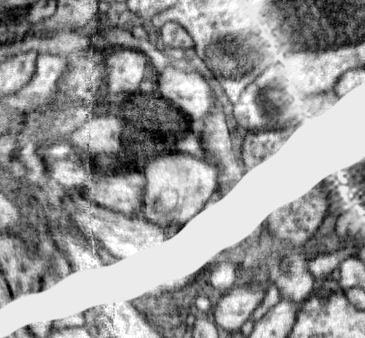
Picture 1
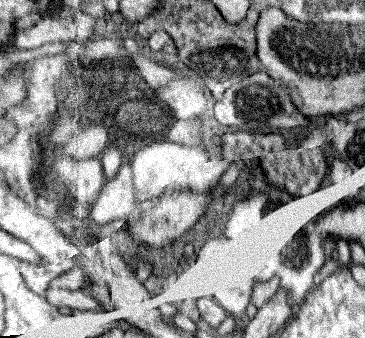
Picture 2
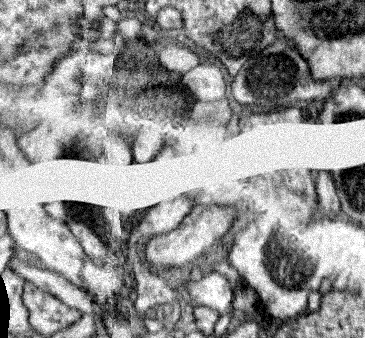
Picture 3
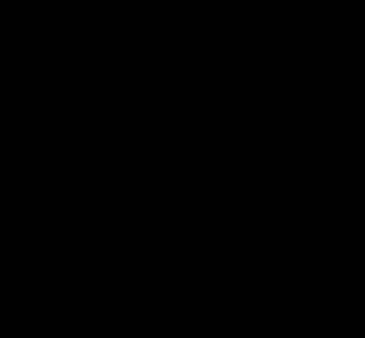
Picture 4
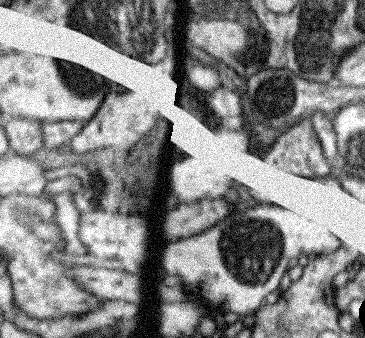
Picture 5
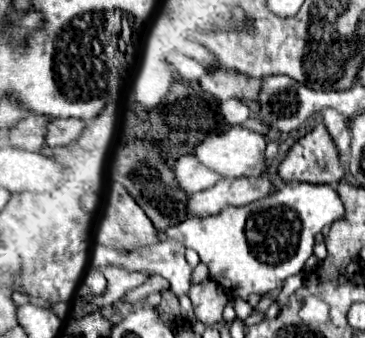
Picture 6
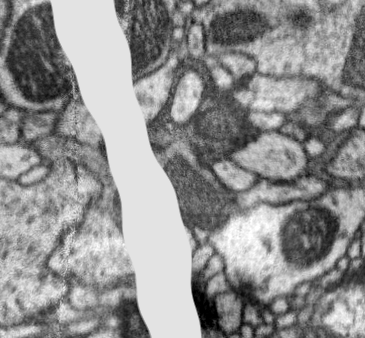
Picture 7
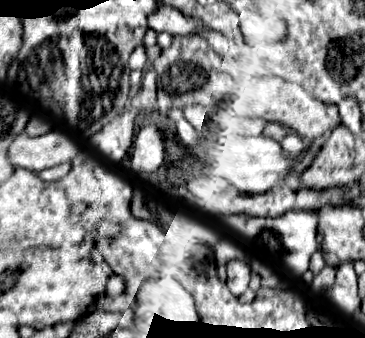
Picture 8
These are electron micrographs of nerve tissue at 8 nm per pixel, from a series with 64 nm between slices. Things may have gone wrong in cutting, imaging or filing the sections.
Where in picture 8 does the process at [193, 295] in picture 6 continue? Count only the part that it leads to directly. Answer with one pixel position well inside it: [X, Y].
[239, 276]

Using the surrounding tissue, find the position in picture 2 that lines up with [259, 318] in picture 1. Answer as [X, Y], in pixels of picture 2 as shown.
[266, 299]

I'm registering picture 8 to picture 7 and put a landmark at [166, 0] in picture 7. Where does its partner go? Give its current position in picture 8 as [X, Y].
[122, 43]

